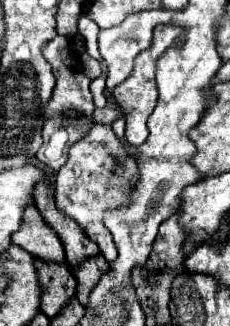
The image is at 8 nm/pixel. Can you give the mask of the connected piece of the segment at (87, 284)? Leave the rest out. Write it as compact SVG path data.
M102 255L98 257L92 257L90 261L84 261L78 269L74 269L74 277L78 281L78 291L76 291L76 297L78 301L82 303L82 307L88 305L88 295L90 291L94 289L94 285L98 285L96 281L100 281L100 277L104 275L104 271L108 269L110 265L104 261Z

